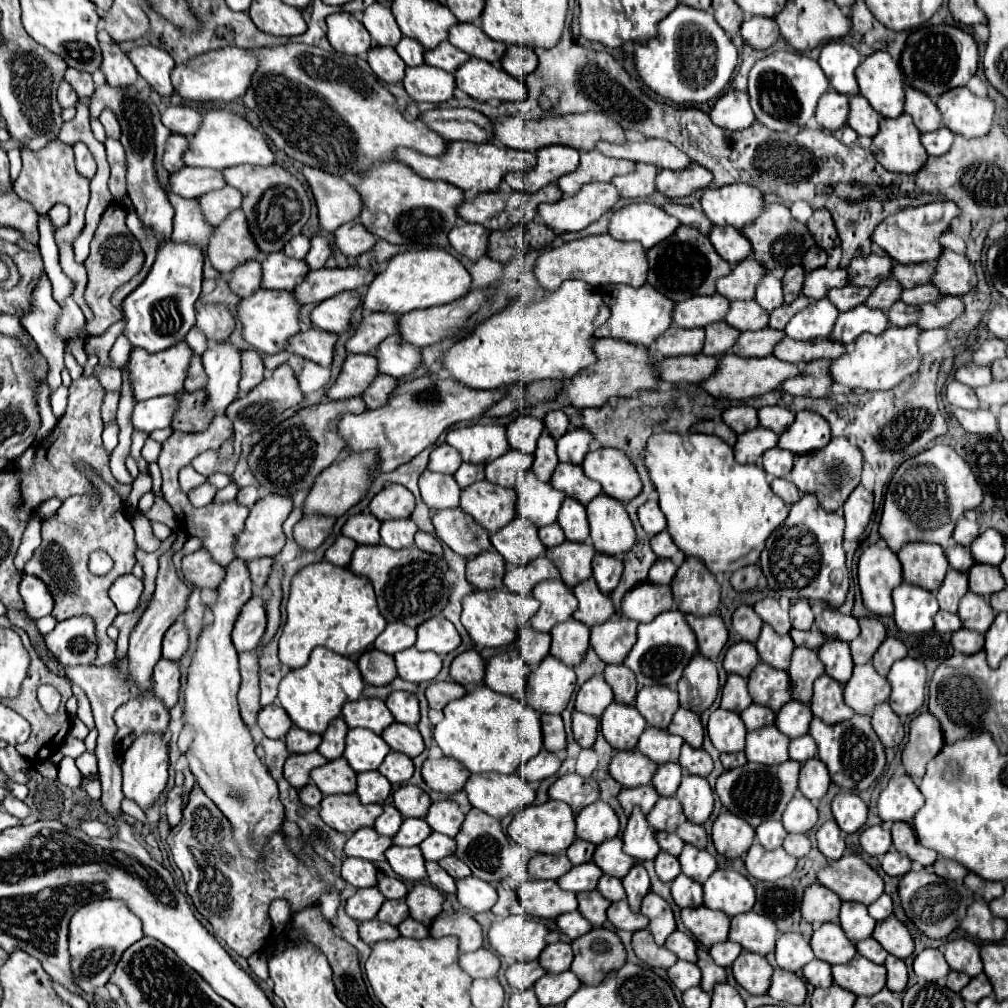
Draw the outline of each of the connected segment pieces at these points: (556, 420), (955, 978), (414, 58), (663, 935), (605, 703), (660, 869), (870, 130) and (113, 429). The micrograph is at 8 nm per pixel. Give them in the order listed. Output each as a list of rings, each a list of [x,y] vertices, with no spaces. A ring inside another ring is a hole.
[[[549,411],[545,415],[543,423],[545,423],[545,429],[549,431],[549,435],[553,439],[559,439],[561,435],[565,435],[567,427],[569,427],[569,419],[567,419],[567,415],[563,411]]]
[[[951,971],[949,975],[947,975],[947,987],[951,989],[951,991],[961,991],[967,983],[971,981],[971,977],[969,975],[965,975],[965,973],[957,973],[957,971]]]
[[[403,37],[395,49],[397,49],[399,57],[405,61],[405,65],[407,65],[407,67],[417,67],[417,65],[423,65],[423,55],[425,55],[425,49],[423,49],[423,47],[421,47],[421,43],[417,43],[415,39]]]
[[[649,891],[643,897],[643,907],[641,913],[649,917],[649,931],[655,937],[657,945],[663,945],[665,939],[675,931],[675,919],[673,919],[673,911],[671,905],[661,899],[659,895],[655,895],[653,891]]]
[[[593,675],[579,687],[575,709],[599,717],[605,711],[605,707],[609,707],[611,701],[613,701],[613,691],[605,683],[603,675]]]
[[[661,851],[657,857],[655,857],[655,871],[659,875],[661,881],[665,883],[671,883],[679,873],[681,873],[681,867],[679,867],[679,859],[669,855],[667,851]]]
[[[853,95],[849,105],[851,105],[851,111],[849,111],[847,125],[855,129],[857,135],[861,137],[875,137],[879,131],[881,115],[869,105],[869,101],[863,95]]]
[[[111,421],[111,423],[107,423],[107,425],[104,426],[102,433],[102,441],[105,449],[107,449],[107,453],[111,453],[111,451],[117,447],[118,437],[119,425],[117,425],[117,421]]]

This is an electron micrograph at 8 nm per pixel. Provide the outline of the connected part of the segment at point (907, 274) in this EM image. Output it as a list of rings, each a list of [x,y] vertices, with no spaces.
[[[893,263],[891,275],[893,275],[893,279],[899,281],[899,285],[903,289],[917,287],[917,285],[923,285],[929,281],[929,275],[933,275],[933,263],[911,263],[911,265]]]

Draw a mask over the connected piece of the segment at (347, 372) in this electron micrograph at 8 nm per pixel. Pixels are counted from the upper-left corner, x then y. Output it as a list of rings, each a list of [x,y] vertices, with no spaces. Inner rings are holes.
[[[347,355],[337,381],[327,389],[327,399],[357,397],[373,375],[377,375],[377,359],[373,355]]]

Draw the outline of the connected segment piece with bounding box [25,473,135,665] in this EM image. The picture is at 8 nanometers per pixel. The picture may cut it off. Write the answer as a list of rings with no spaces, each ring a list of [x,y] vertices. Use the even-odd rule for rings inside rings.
[[[89,473],[91,483],[95,485],[95,489],[99,491],[99,505],[91,507],[91,497],[73,497],[73,501],[65,501],[57,513],[49,519],[41,521],[41,537],[43,543],[41,547],[35,549],[33,557],[25,563],[25,573],[35,575],[39,579],[45,581],[45,585],[49,587],[53,599],[55,599],[55,609],[53,609],[53,617],[57,621],[69,619],[73,615],[91,615],[97,627],[97,659],[95,665],[109,665],[115,659],[115,641],[111,641],[107,637],[107,627],[111,625],[111,621],[117,615],[117,609],[113,605],[113,601],[109,599],[107,591],[111,587],[111,583],[125,575],[131,573],[133,565],[135,565],[135,539],[133,539],[133,527],[129,523],[129,519],[123,515],[115,515],[123,509],[123,501],[119,499],[119,495],[103,481],[99,479],[97,473]],[[95,549],[103,549],[111,555],[111,559],[115,561],[115,573],[97,577],[91,575],[87,569],[87,559],[89,553]]]

